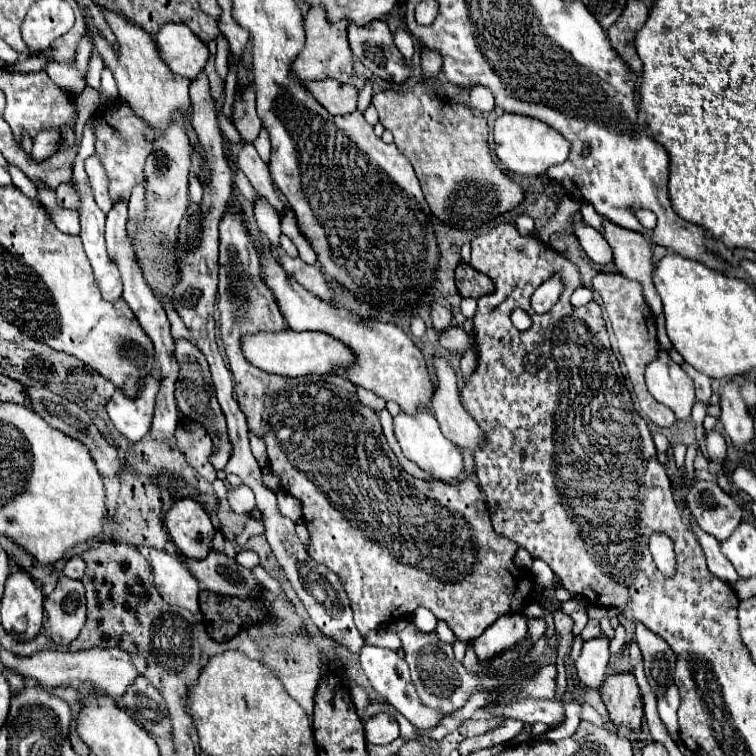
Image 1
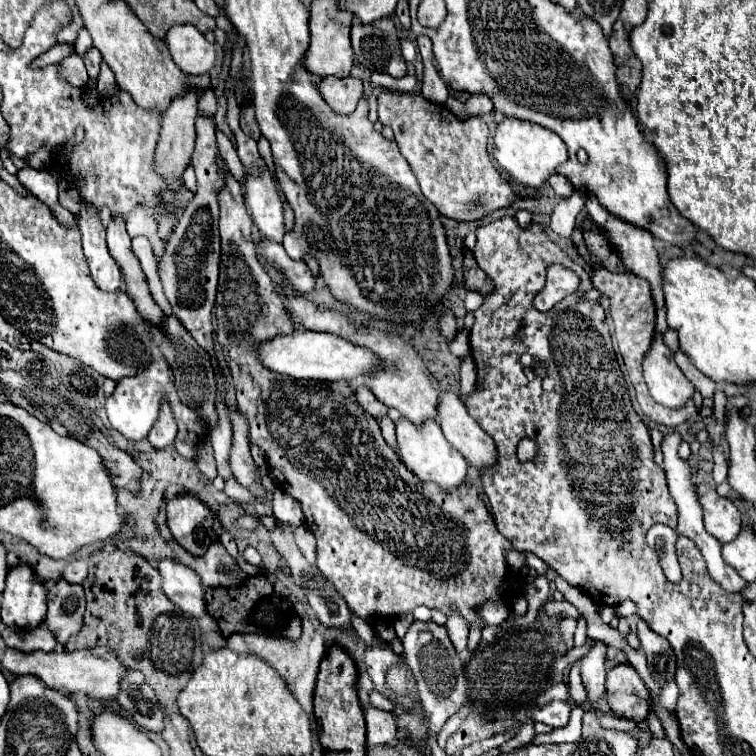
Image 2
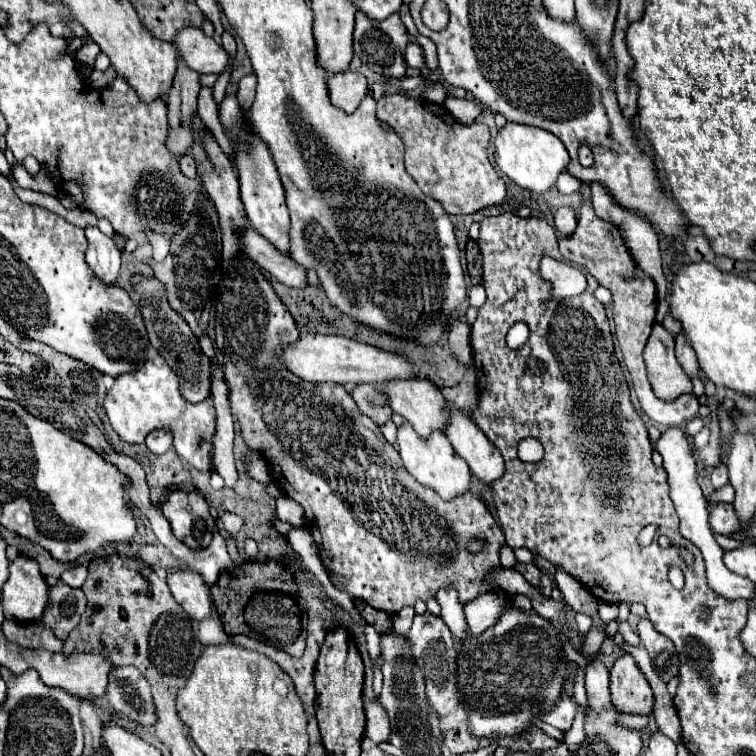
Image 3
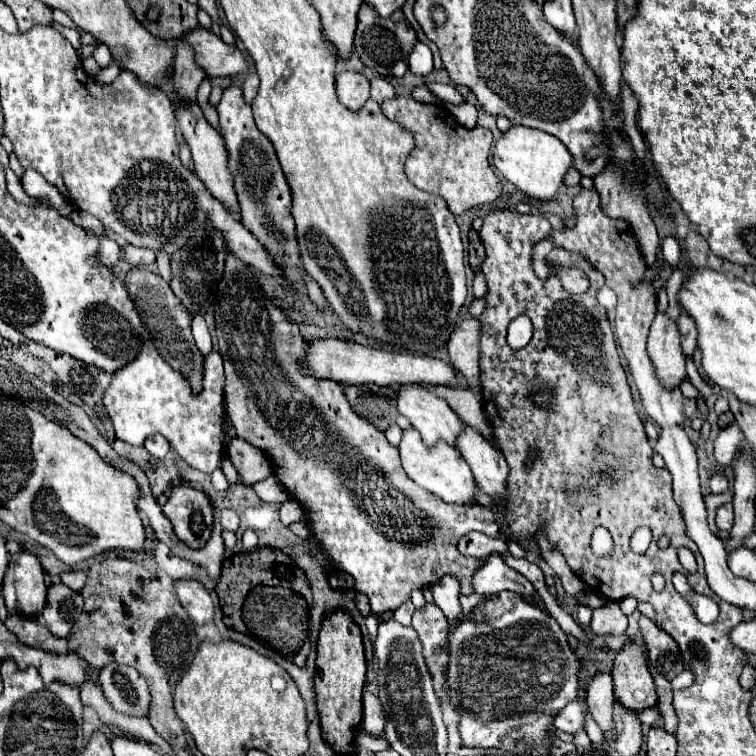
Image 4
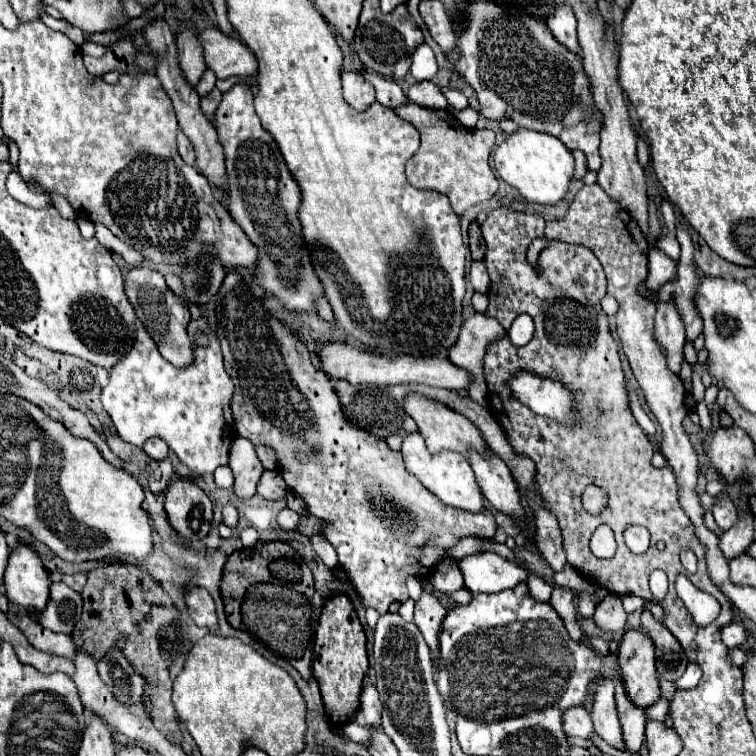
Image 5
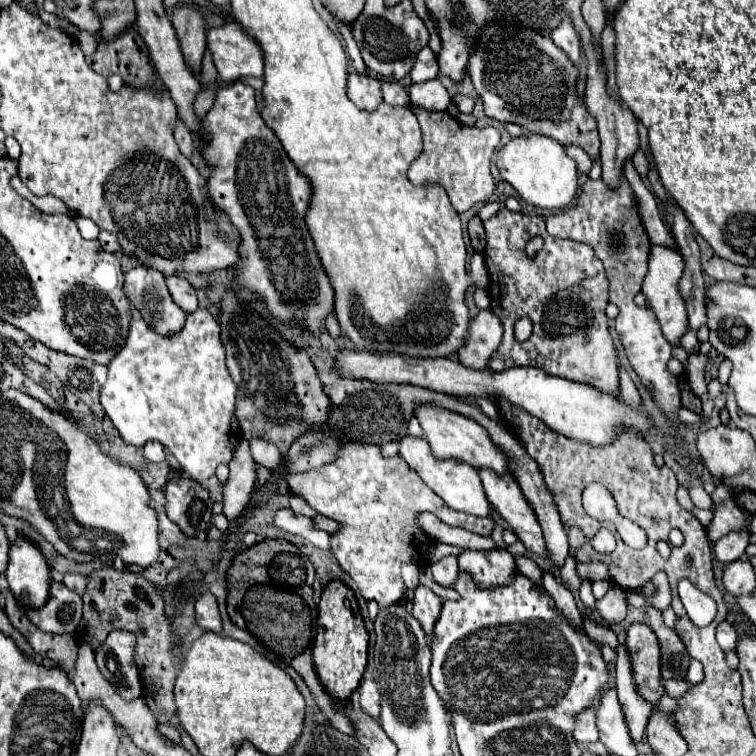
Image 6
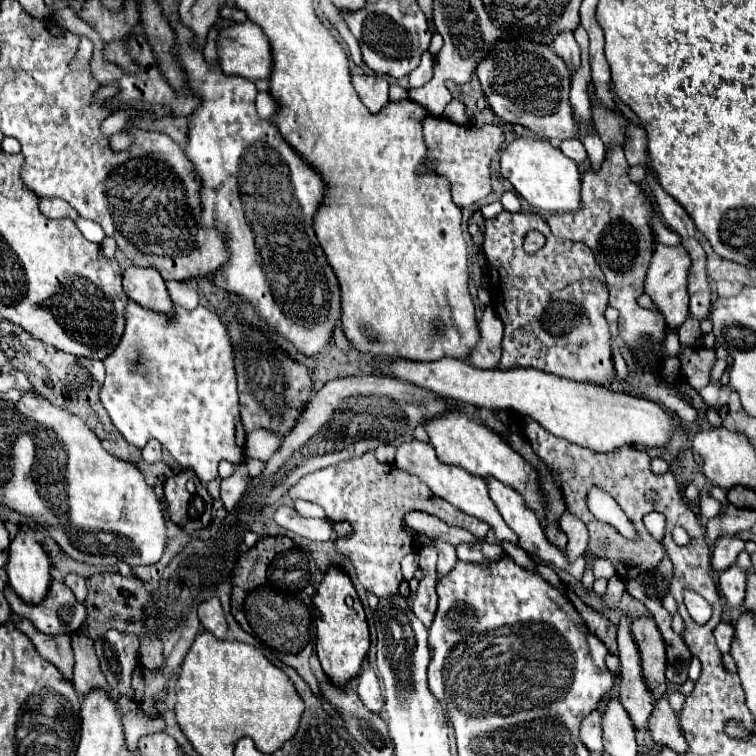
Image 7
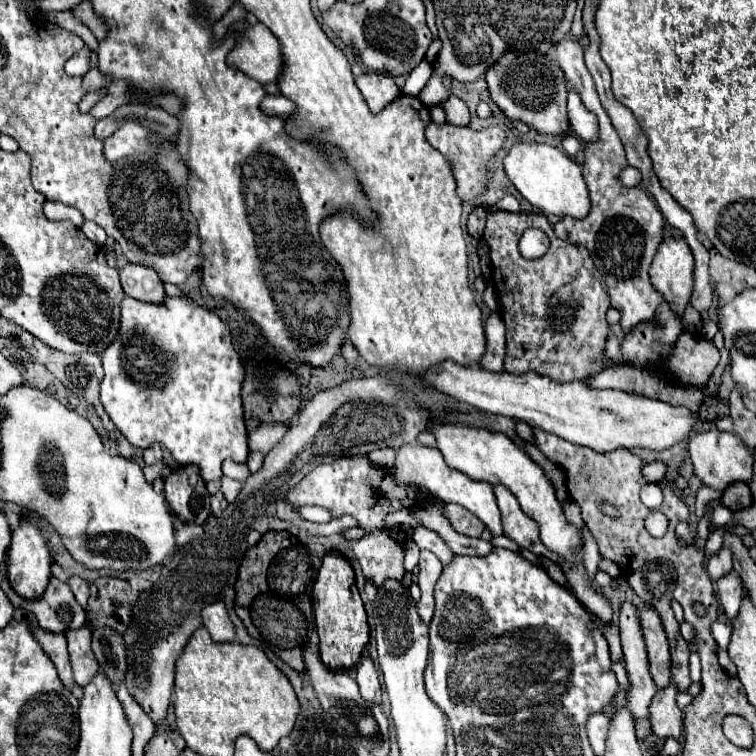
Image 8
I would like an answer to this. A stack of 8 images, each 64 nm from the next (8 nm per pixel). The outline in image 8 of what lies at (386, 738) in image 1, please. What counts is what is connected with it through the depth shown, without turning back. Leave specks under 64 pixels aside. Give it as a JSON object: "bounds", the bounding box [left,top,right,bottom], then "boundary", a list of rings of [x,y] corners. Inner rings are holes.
{"bounds":[354,654,380,704],"boundary":[[[364,654],[360,658],[354,674],[356,674],[356,682],[360,686],[362,698],[368,702],[380,704],[380,678],[378,678],[378,670],[376,670],[376,666],[368,654]]]}

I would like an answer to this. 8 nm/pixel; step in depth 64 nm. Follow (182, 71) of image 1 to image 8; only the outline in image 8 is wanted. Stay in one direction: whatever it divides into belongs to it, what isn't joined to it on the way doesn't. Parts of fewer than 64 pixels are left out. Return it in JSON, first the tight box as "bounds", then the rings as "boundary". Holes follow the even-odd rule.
{"bounds":[228,24,284,84],"boundary":[[[256,24],[244,32],[238,46],[228,54],[228,64],[236,66],[260,84],[276,82],[284,70],[284,54],[278,38],[264,24]]]}

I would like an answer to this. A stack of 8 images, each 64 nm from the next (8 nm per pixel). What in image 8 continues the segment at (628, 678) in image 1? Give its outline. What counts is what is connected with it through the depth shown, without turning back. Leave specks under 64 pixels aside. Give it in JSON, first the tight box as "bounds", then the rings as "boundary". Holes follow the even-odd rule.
{"bounds":[640,606,670,688],"boundary":[[[650,606],[640,612],[640,622],[644,626],[644,638],[648,646],[648,660],[652,678],[658,688],[670,684],[670,646],[660,614]]]}

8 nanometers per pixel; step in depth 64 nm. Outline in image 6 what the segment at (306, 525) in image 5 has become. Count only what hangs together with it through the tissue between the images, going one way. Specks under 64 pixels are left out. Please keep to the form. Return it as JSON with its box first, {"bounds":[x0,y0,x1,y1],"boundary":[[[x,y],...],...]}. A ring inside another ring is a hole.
{"bounds":[314,514,340,534],"boundary":[[[318,514],[314,517],[314,522],[316,524],[316,528],[324,530],[330,534],[335,533],[340,529],[340,525],[336,521],[327,518],[324,515]]]}

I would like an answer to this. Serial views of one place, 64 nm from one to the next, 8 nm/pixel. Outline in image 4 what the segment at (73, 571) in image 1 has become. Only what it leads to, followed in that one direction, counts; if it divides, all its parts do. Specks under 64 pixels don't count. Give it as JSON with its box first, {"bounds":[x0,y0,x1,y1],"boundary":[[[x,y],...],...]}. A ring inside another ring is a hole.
{"bounds":[62,570,86,592],"boundary":[[[84,570],[64,572],[64,574],[62,574],[62,582],[64,582],[66,586],[70,586],[72,590],[80,592],[80,590],[82,590],[82,586],[84,586],[84,582],[86,582],[86,572],[84,572]]]}

